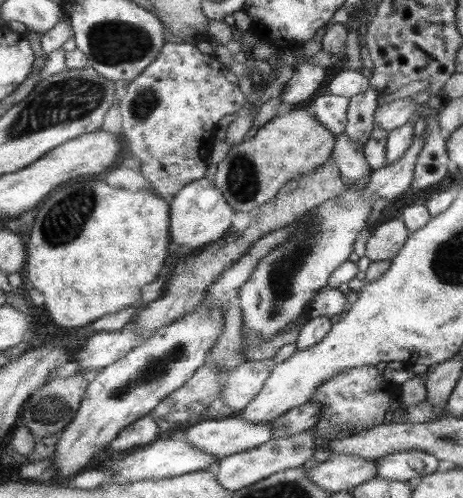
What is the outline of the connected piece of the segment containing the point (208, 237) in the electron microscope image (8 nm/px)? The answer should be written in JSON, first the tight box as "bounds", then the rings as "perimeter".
{"bounds":[170,177,235,254],"perimeter":[[[205,177],[194,180],[183,186],[170,202],[170,240],[178,246],[192,248],[190,254],[195,253],[232,233],[231,220],[235,213],[212,180]]]}

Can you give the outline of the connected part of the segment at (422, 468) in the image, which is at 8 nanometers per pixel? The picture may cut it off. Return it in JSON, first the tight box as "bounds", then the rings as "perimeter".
{"bounds":[377,450,438,482],"perimeter":[[[421,450],[397,452],[379,458],[377,476],[386,480],[406,482],[436,472],[438,459]]]}

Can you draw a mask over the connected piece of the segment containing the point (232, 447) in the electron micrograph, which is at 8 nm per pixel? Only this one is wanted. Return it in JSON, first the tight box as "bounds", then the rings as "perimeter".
{"bounds":[178,412,273,457],"perimeter":[[[239,412],[229,417],[220,415],[217,419],[203,419],[186,428],[188,428],[188,430],[180,432],[178,435],[180,439],[193,444],[196,448],[208,454],[215,454],[221,457],[257,447],[259,444],[264,444],[267,440],[273,438],[271,421],[250,422],[249,420],[242,419]]]}

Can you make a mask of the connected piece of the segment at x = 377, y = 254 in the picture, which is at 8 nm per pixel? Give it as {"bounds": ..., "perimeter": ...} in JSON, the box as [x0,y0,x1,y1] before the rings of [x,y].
{"bounds":[365,219,409,262],"perimeter":[[[401,219],[384,221],[366,238],[365,255],[376,262],[393,259],[409,236]]]}

